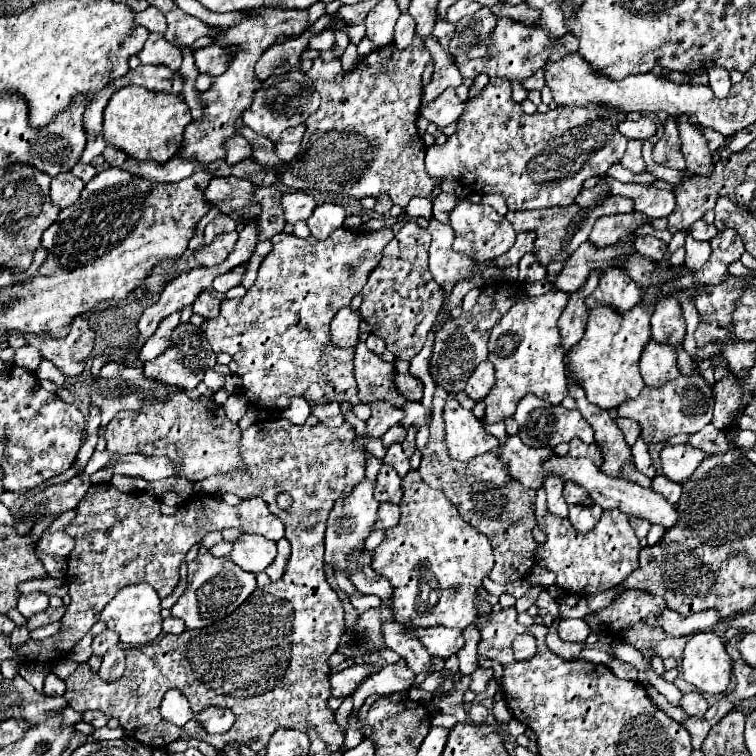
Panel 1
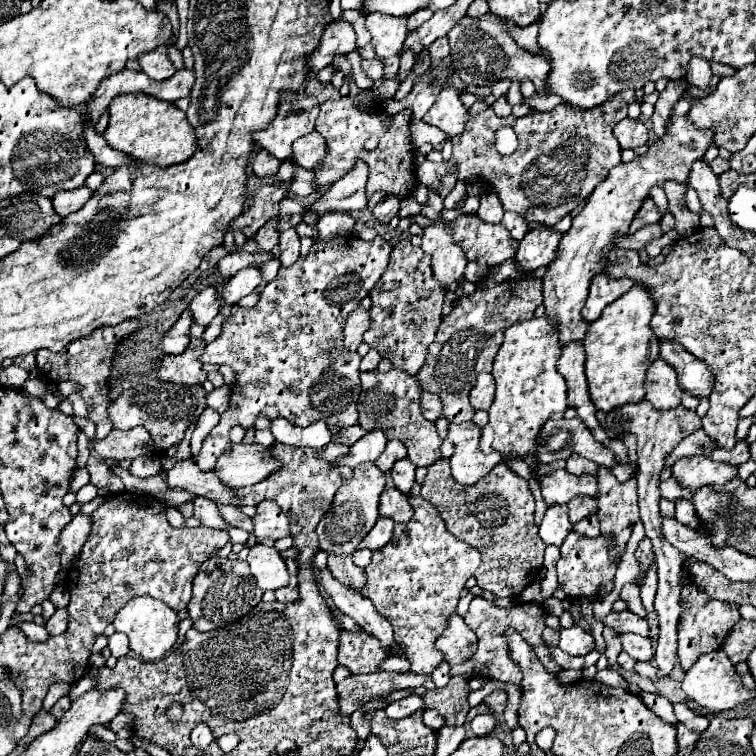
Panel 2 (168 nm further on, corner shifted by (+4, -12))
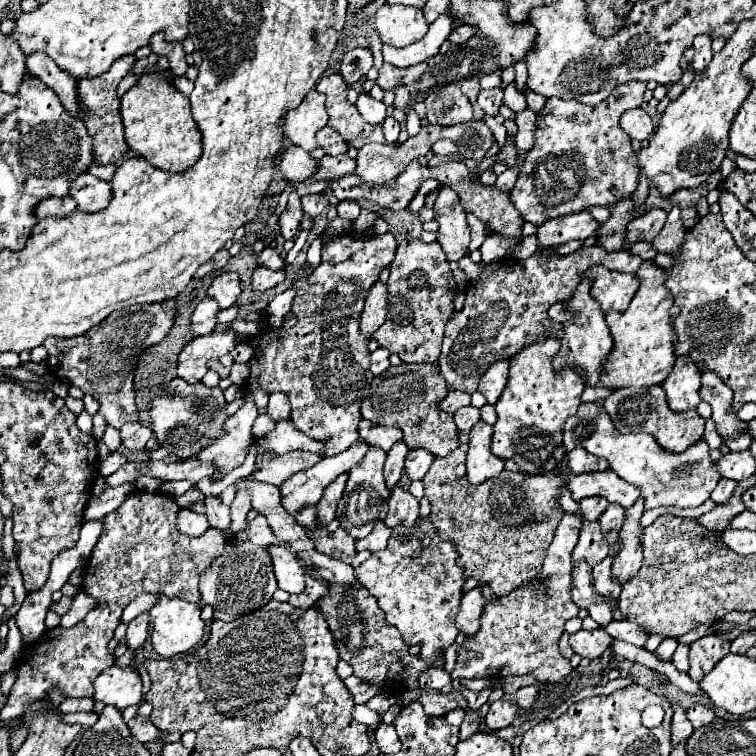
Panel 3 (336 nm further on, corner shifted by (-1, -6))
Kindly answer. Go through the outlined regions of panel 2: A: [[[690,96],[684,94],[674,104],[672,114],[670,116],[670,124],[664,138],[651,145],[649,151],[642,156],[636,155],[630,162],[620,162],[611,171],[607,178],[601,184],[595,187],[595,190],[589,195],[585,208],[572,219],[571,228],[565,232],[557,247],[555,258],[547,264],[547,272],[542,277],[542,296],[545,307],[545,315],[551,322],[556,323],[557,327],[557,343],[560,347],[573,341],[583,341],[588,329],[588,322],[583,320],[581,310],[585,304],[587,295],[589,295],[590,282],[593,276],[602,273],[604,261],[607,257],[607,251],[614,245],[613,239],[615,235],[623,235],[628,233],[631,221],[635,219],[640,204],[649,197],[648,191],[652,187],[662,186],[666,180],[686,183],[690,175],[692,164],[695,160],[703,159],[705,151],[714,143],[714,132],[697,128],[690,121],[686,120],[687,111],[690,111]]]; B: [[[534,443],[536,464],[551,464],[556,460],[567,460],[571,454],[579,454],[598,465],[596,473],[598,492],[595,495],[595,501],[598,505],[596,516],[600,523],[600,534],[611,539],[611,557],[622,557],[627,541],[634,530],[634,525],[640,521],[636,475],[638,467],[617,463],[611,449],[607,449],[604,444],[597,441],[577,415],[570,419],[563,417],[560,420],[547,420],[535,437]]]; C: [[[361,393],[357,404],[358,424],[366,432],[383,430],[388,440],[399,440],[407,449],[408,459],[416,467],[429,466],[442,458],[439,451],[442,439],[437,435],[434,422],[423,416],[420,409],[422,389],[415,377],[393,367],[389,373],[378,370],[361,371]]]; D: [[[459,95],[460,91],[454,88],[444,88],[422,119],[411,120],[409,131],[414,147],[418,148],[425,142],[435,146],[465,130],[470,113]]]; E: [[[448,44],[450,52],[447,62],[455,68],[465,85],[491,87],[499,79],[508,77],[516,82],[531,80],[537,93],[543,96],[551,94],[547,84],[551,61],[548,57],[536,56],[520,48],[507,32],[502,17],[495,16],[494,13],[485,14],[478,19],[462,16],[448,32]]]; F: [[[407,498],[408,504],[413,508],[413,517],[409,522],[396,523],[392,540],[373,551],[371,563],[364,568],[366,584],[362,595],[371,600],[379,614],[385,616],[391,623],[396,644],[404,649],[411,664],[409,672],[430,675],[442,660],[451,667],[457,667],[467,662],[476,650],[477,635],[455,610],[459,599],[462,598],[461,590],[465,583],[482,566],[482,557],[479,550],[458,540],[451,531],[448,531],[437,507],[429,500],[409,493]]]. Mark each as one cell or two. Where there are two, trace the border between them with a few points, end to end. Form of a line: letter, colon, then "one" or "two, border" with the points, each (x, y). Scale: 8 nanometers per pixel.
A: one
B: two, border (598, 465), (602, 464), (609, 467), (614, 476), (619, 480), (626, 480), (635, 475)
C: one
D: two, border (421, 119), (438, 127), (448, 138)
E: one
F: two, border (455, 613), (448, 618), (446, 627), (434, 643), (434, 646), (444, 659)

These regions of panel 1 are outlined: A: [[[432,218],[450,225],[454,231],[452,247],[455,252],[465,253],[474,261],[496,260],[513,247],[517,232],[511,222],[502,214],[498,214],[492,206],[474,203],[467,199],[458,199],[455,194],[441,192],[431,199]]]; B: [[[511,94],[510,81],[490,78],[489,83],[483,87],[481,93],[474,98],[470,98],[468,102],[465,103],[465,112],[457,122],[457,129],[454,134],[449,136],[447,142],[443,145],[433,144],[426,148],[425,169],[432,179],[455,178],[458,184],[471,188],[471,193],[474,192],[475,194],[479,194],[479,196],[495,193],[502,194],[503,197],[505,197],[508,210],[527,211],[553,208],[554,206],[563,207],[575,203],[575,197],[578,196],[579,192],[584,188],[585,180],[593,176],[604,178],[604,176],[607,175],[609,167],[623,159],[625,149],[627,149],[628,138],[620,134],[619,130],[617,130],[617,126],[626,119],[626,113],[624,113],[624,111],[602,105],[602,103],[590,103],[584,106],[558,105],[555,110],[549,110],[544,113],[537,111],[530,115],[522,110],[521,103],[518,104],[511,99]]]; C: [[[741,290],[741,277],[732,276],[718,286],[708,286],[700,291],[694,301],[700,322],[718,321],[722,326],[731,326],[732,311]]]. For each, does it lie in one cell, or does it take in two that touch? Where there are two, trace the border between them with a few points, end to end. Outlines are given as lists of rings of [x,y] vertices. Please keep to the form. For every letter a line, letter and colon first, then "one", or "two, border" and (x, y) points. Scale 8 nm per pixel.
A: two, border (458, 199), (448, 215), (450, 224)
B: one
C: one

